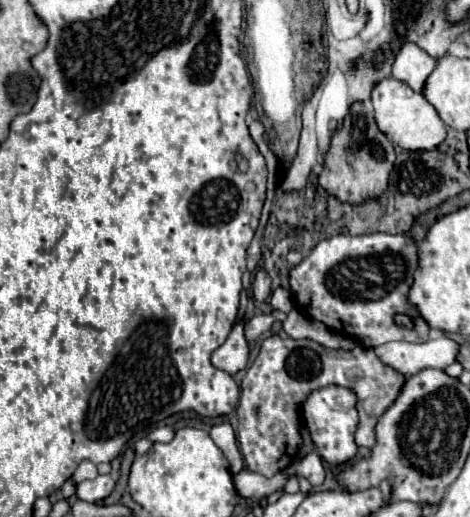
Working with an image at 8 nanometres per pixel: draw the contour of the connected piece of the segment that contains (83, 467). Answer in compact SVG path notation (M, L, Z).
M82 461L82 463L78 465L78 469L74 471L74 475L72 475L72 481L78 485L78 483L82 483L82 481L86 481L86 479L96 479L96 475L98 475L96 465L90 463L90 461Z

